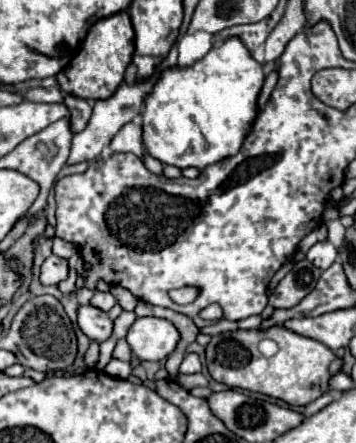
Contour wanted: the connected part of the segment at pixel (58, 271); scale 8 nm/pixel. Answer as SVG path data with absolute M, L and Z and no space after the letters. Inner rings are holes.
M50 255L44 265L42 265L42 273L40 273L40 281L42 285L58 285L60 281L64 281L68 275L68 261Z

